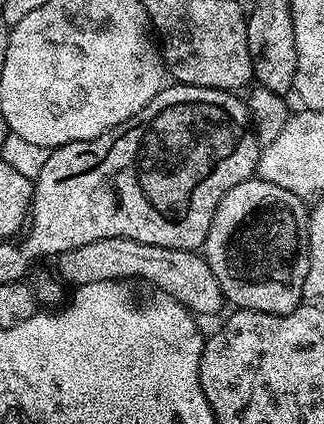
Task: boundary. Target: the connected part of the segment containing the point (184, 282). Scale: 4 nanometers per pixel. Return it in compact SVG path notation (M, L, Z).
M101 238L100 241L89 242L76 250L66 251L57 256L56 263L59 271L57 274L76 287L95 284L96 281L124 281L140 277L156 286L154 288L161 294L172 296L188 308L191 314L201 318L208 315L221 316L222 306L228 303L220 289L220 281L216 281L216 273L212 273L205 256L195 251L148 245L146 242L132 241L131 238Z

